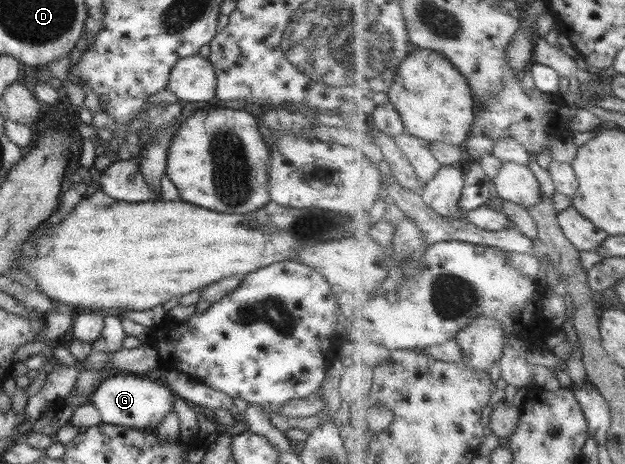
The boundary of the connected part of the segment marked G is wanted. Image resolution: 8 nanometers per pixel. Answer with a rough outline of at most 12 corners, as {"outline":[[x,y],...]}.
{"outline":[[113,375],[90,400],[101,422],[155,429],[174,394],[153,377]]}

